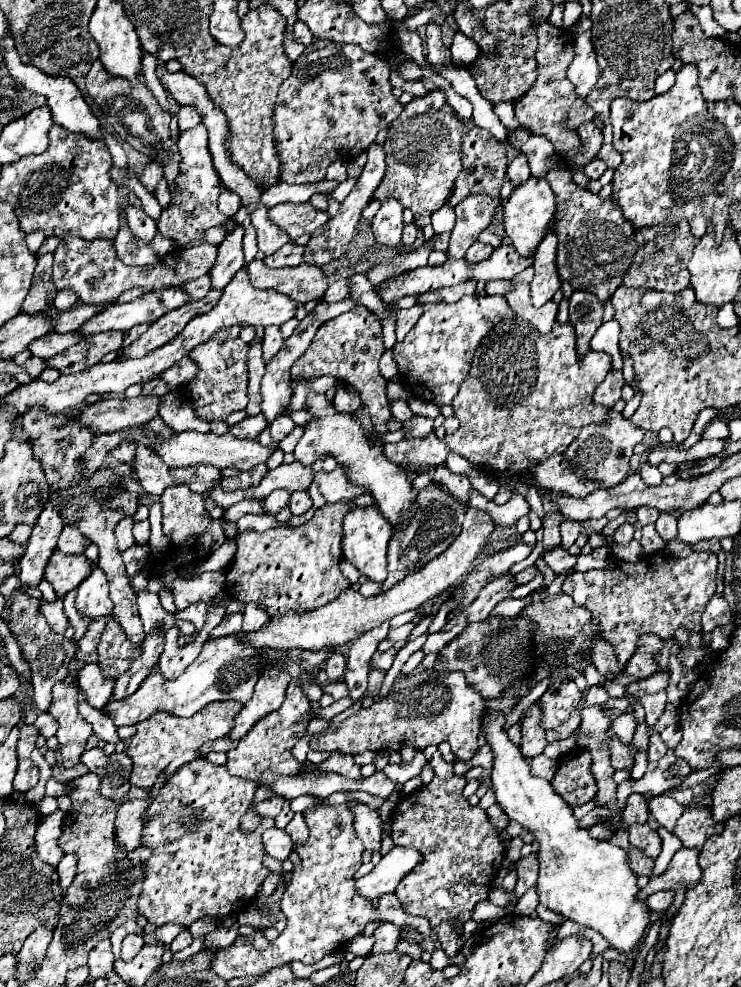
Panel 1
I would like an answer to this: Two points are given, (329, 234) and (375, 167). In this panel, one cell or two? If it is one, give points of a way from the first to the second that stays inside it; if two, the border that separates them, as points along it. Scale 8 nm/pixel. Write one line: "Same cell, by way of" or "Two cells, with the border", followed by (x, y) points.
Same cell, by way of (333, 229), (369, 187)

